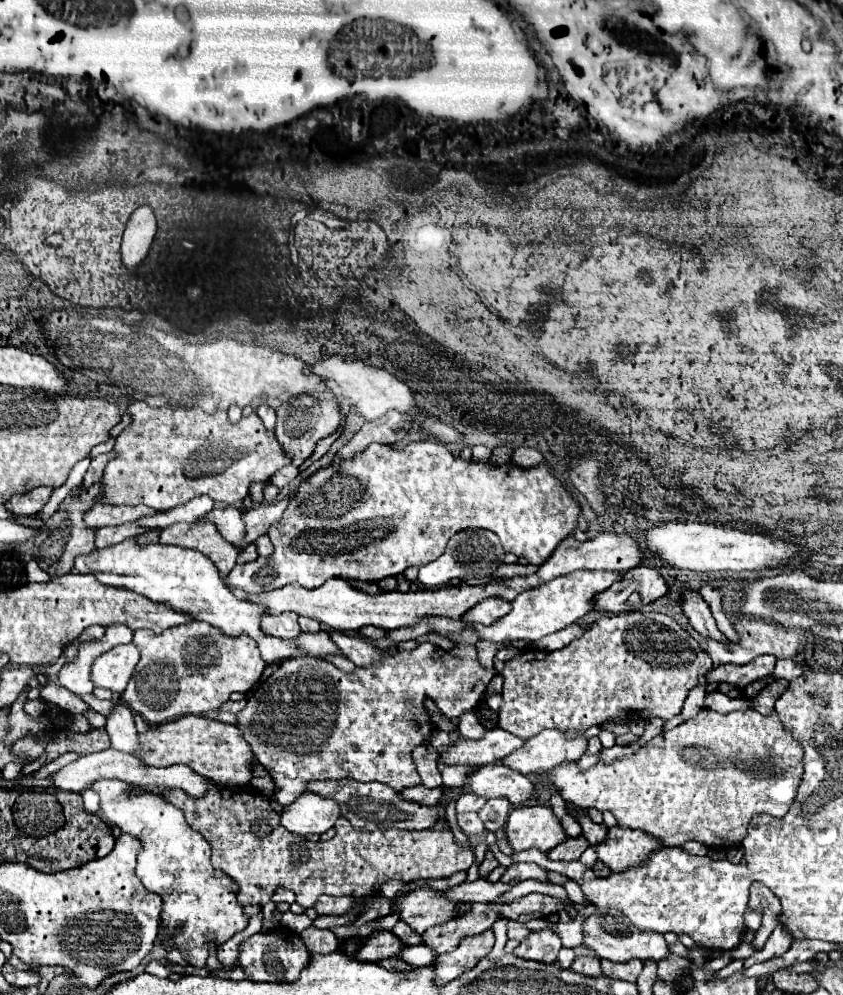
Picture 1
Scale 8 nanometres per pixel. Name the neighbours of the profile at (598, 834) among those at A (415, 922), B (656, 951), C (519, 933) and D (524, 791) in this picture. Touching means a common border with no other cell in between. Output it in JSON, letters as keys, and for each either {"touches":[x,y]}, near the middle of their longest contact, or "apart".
{"A":"apart","B":"apart","C":"apart","D":"apart"}

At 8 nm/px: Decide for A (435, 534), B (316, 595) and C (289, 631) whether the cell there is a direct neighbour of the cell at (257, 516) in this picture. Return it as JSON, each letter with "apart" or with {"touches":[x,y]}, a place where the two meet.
{"A":{"touches":[282,516]},"B":"apart","C":"apart"}

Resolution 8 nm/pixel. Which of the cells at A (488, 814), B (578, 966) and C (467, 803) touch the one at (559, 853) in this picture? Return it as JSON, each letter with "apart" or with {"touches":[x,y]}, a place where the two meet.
{"A":"apart","B":"apart","C":"apart"}

